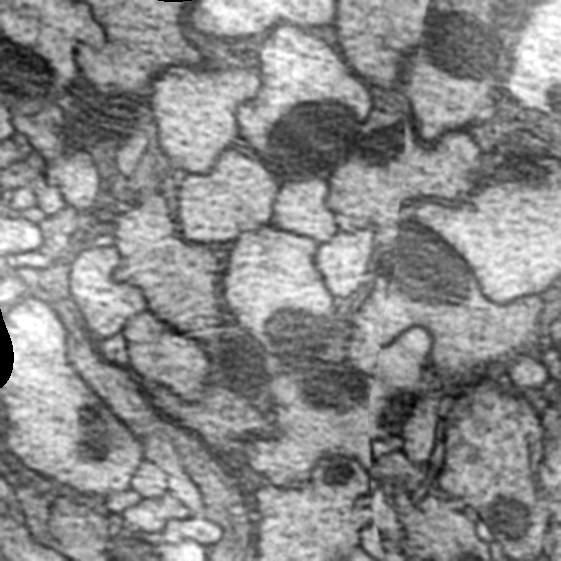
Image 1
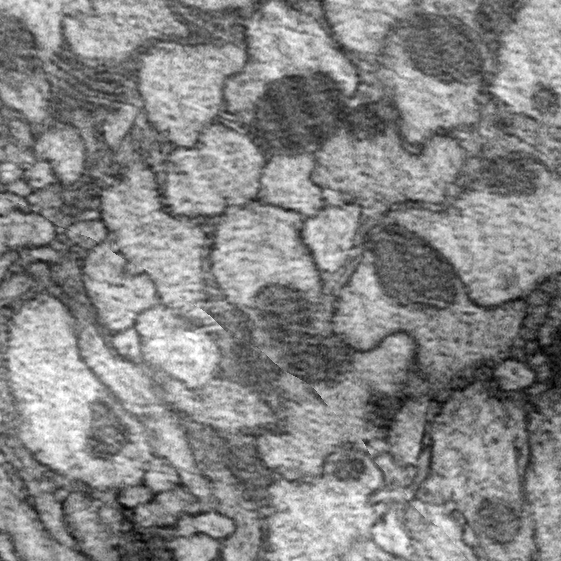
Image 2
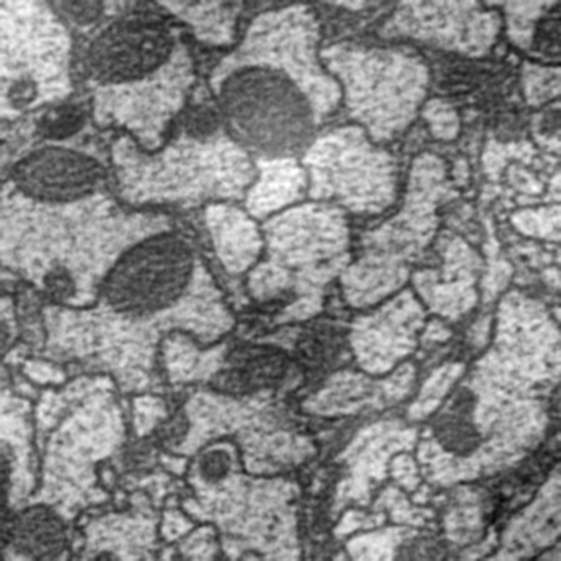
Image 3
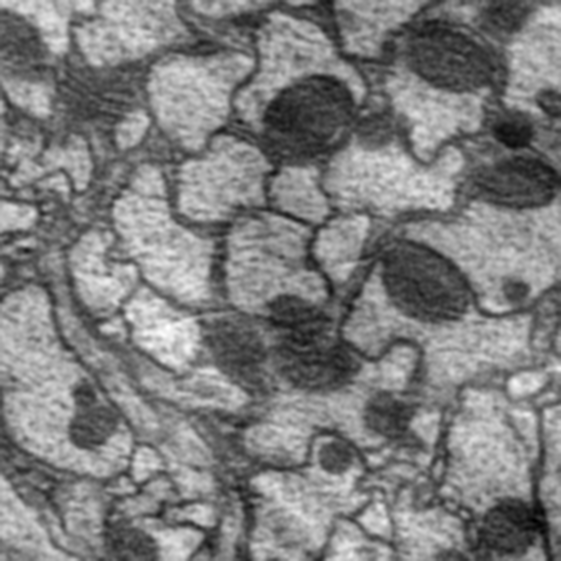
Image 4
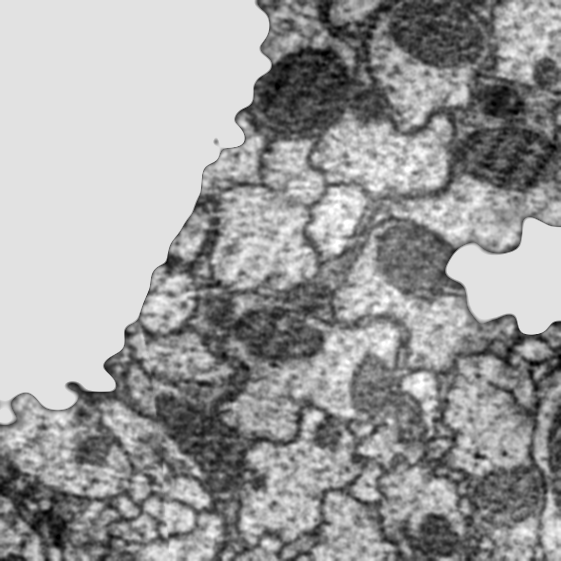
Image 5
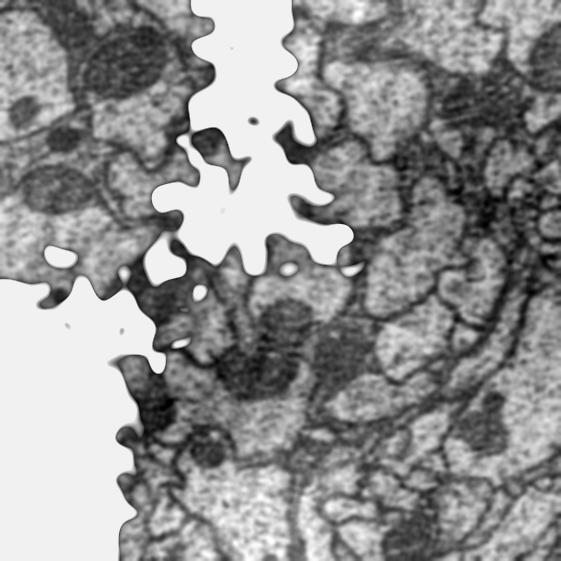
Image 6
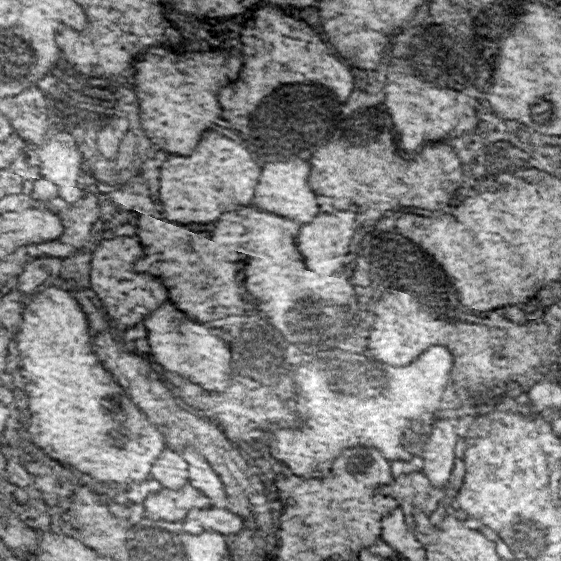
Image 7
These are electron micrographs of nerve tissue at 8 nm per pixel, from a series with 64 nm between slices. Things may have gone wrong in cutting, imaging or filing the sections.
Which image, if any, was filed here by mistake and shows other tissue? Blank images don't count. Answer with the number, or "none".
none

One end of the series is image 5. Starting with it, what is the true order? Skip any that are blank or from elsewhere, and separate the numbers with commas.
5, 3, 4, 6, 2, 1, 7

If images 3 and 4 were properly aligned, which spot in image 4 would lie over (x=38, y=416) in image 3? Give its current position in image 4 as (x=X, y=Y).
(x=535, y=424)

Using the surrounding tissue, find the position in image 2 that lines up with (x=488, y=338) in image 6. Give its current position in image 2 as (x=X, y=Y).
(x=103, y=342)

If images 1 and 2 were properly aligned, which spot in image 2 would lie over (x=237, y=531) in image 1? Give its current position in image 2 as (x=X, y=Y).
(x=251, y=526)

